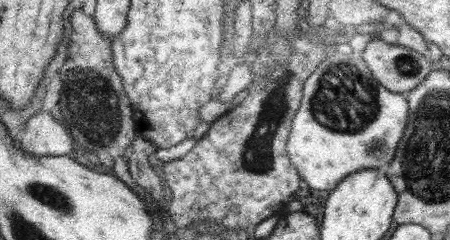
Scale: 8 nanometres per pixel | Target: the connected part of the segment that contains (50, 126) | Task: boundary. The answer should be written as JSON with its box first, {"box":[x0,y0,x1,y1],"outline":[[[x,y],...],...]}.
{"box":[21,110,78,156],"outline":[[[39,110],[32,118],[26,122],[24,135],[22,136],[21,148],[33,156],[64,156],[74,155],[78,150],[74,150],[75,142],[72,140],[67,128],[59,121],[56,121],[48,111]]]}

